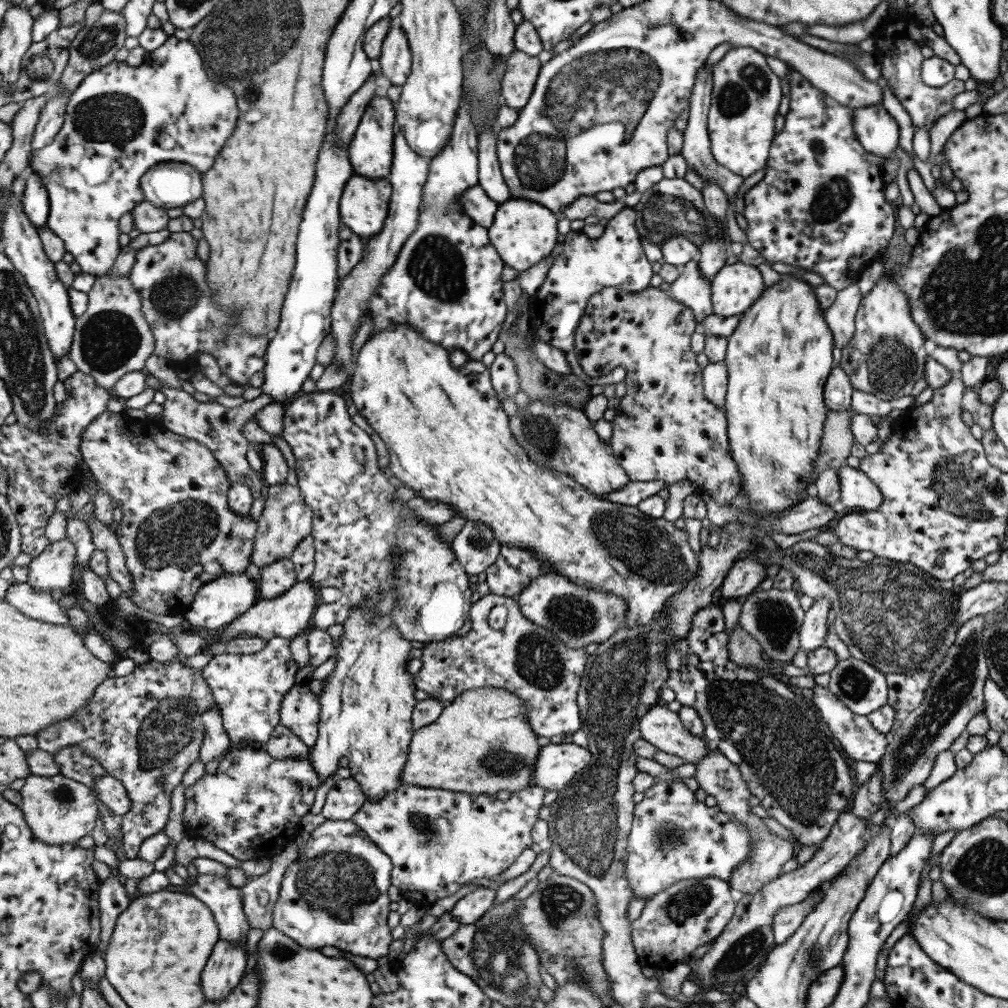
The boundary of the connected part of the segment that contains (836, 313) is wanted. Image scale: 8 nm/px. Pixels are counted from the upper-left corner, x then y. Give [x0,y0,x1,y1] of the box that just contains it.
[824,282,861,347]

